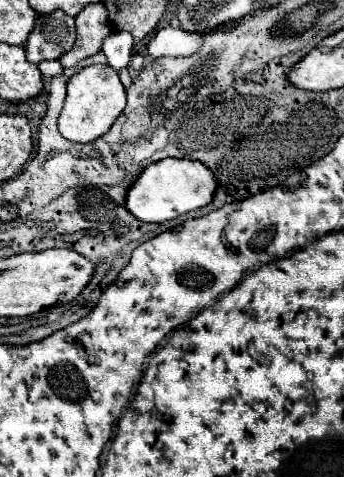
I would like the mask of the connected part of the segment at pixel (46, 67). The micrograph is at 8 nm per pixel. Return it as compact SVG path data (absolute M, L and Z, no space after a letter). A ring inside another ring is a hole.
M41 62L39 64L39 70L41 70L41 74L43 76L61 76L61 72L63 72L63 66L59 64L59 62Z

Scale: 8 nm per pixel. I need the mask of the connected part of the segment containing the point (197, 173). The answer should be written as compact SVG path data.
M163 158L143 170L137 182L129 188L125 206L135 218L161 224L207 206L213 200L213 192L217 192L217 176L213 176L209 166L191 158Z

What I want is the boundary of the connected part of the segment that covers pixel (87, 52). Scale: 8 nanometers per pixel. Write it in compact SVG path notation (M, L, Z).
M101 2L85 6L75 16L75 22L77 22L75 46L65 56L59 58L59 62L65 68L73 68L77 62L89 56L95 56L101 50L103 40L111 34L111 28L107 22L107 10Z

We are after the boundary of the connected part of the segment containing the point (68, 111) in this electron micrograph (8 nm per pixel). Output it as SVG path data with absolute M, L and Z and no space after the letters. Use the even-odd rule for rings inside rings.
M89 66L67 80L67 98L59 116L59 132L73 142L93 142L101 138L125 108L125 88L111 66Z

